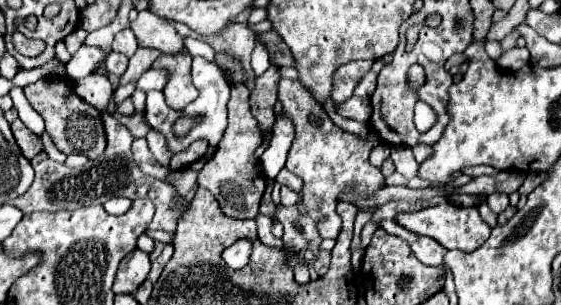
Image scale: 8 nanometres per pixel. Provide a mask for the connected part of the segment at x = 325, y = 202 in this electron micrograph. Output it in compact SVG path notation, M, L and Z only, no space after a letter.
M281 79L277 99L283 105L283 113L295 123L295 139L287 153L285 167L299 175L305 181L303 187L303 205L309 217L315 219L321 237L337 239L342 229L342 219L335 213L337 195L349 189L349 183L357 183L355 189L361 191L375 191L383 187L383 173L381 169L369 163L369 153L381 141L377 135L369 135L369 141L361 141L357 135L351 135L337 127L323 107L313 99L313 95L297 81L297 79Z

